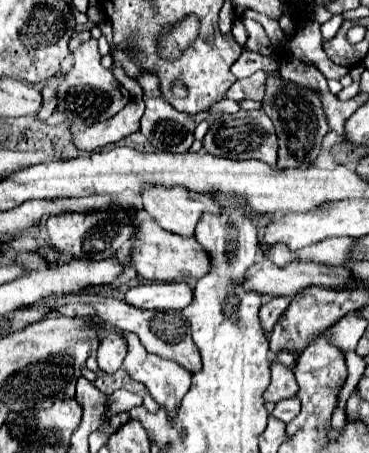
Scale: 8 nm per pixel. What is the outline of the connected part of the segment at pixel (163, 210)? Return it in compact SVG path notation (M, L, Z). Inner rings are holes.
M150 187L142 191L144 209L160 223L162 229L192 237L202 211L218 211L218 203L208 195L184 187Z

